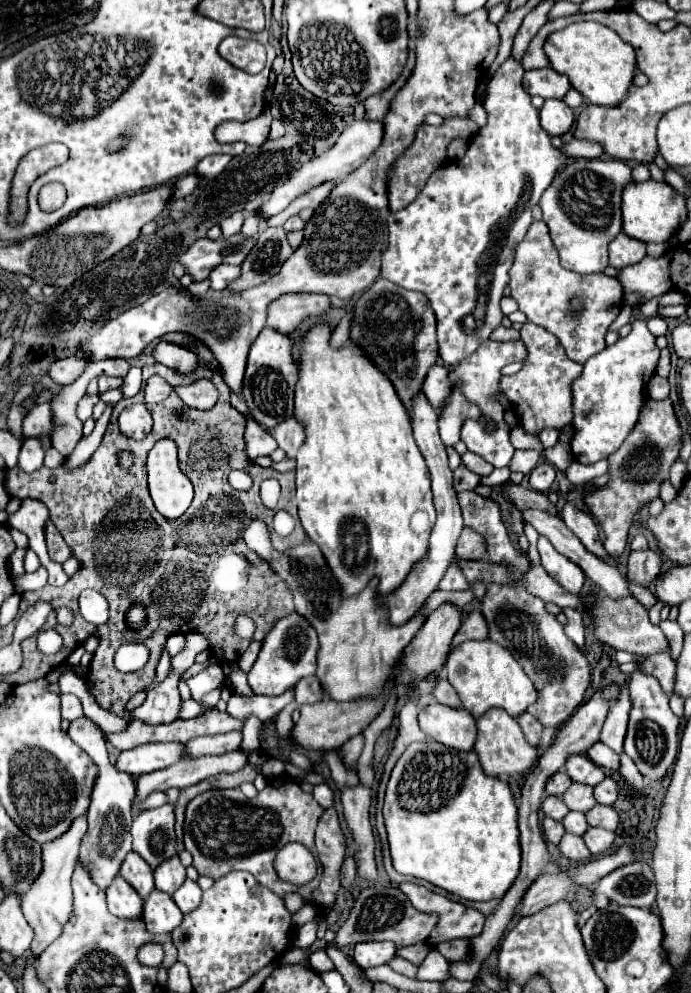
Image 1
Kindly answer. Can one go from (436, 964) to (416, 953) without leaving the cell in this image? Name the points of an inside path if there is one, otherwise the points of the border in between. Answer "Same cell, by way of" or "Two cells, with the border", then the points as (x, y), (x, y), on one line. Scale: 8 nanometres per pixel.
Two cells, with the border (419, 966), (422, 965), (424, 959), (426, 958), (426, 955), (428, 954), (429, 944)

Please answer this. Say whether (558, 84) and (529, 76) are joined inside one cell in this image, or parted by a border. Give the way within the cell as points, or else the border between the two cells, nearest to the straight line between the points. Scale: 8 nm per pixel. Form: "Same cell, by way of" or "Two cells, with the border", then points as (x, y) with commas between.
Same cell, by way of (550, 87)

